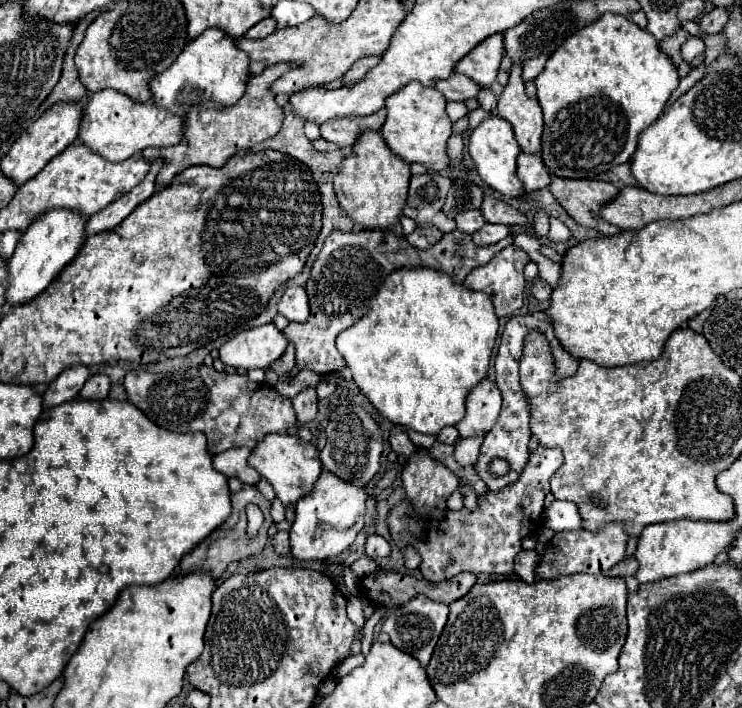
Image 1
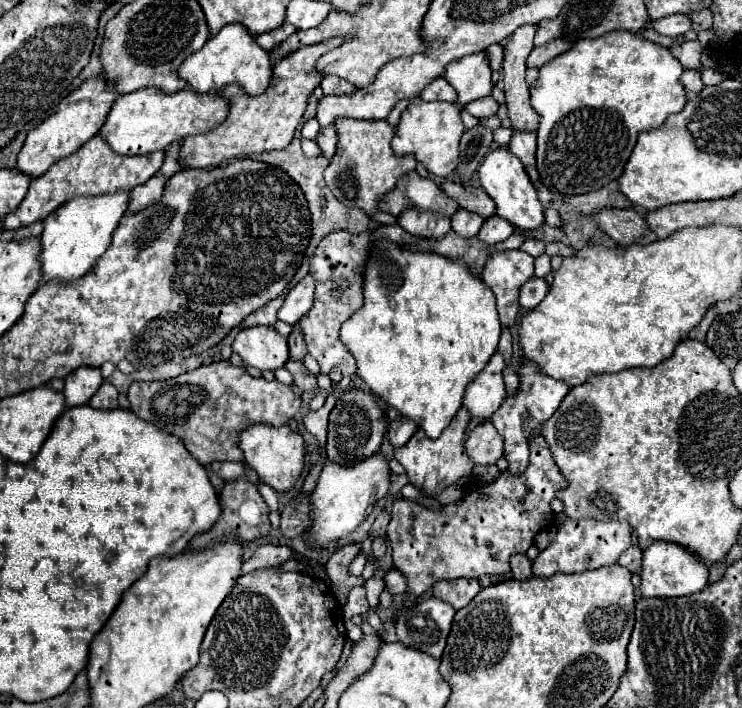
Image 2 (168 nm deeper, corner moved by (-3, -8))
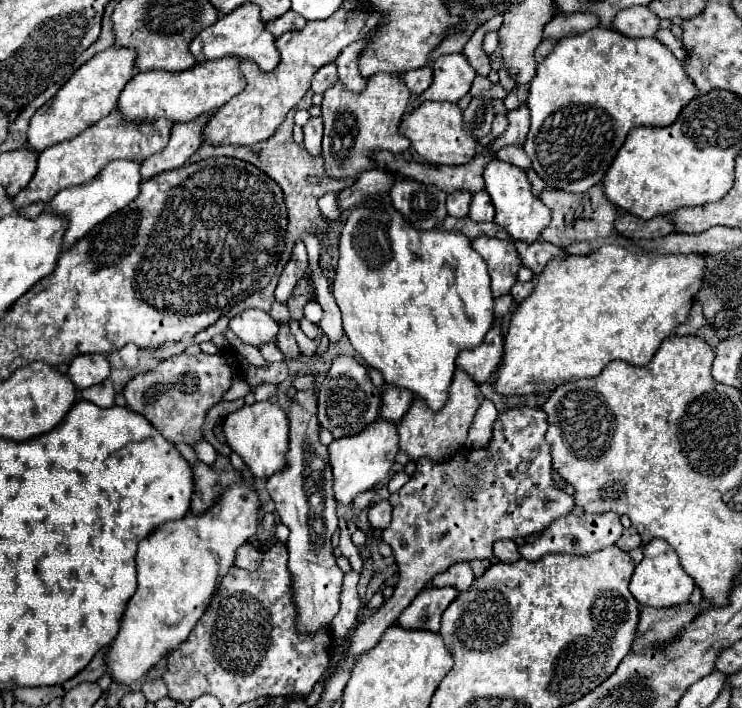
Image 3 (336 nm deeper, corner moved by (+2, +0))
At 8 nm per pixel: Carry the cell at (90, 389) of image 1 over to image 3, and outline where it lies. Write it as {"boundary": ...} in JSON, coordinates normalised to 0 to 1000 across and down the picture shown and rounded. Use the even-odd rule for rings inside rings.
{"boundary":[[[139,537],[139,542],[128,542],[123,548],[115,548],[109,554],[112,565],[120,565],[125,571],[131,571],[133,576],[150,576],[152,573],[152,540],[150,537]]]}

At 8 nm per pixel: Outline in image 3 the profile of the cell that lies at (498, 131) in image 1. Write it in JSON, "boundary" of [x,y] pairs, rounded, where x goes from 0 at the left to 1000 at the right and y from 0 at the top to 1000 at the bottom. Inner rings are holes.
{"boundary":[[[667,223],[656,232],[651,251],[654,251],[654,268],[659,271],[667,291],[667,316],[673,316],[689,333],[691,342],[708,342],[708,345],[726,342],[732,322],[737,322],[737,316],[743,314],[743,297],[724,277],[718,277],[708,243],[691,232]]]}

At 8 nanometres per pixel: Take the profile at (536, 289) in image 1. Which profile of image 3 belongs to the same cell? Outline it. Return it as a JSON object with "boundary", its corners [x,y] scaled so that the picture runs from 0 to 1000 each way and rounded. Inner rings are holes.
{"boundary":[[[694,398],[691,401],[691,407],[686,410],[686,415],[689,415],[689,421],[694,424],[694,427],[702,427],[702,424],[708,424],[713,415],[718,412],[718,398]]]}

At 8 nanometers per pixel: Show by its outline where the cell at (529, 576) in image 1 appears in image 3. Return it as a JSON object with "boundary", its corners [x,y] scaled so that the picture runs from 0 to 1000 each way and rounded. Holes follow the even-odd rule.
{"boundary":[[[670,763],[664,768],[664,782],[675,791],[675,794],[697,794],[702,788],[697,771],[691,763]]]}

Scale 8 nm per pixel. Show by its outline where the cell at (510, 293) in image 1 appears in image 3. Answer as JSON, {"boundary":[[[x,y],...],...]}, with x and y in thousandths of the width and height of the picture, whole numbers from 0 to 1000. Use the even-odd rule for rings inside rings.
{"boundary":[[[646,333],[637,339],[637,350],[654,364],[662,390],[664,421],[673,421],[689,410],[697,398],[697,381],[702,364],[686,339],[667,339],[659,333]]]}

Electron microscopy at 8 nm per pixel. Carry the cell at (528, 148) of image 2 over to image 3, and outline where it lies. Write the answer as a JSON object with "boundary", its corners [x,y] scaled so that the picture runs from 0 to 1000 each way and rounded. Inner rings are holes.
{"boundary":[[[702,147],[699,153],[683,158],[683,167],[686,167],[686,178],[667,198],[667,203],[664,203],[667,215],[675,212],[683,203],[697,203],[697,206],[705,206],[708,203],[708,192],[713,186],[713,153],[708,147]]]}

